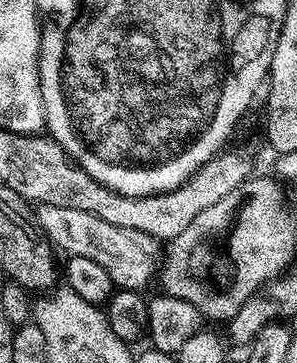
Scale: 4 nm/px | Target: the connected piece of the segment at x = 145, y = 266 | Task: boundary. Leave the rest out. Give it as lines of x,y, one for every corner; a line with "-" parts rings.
38,204
35,209
35,224
49,244
60,252
62,249
69,257
82,257
99,263
99,267
111,275
117,289
144,290
144,285
158,272
159,245
154,238
143,233
133,233
127,227
115,227
115,223
99,219
99,215
75,211
71,207

